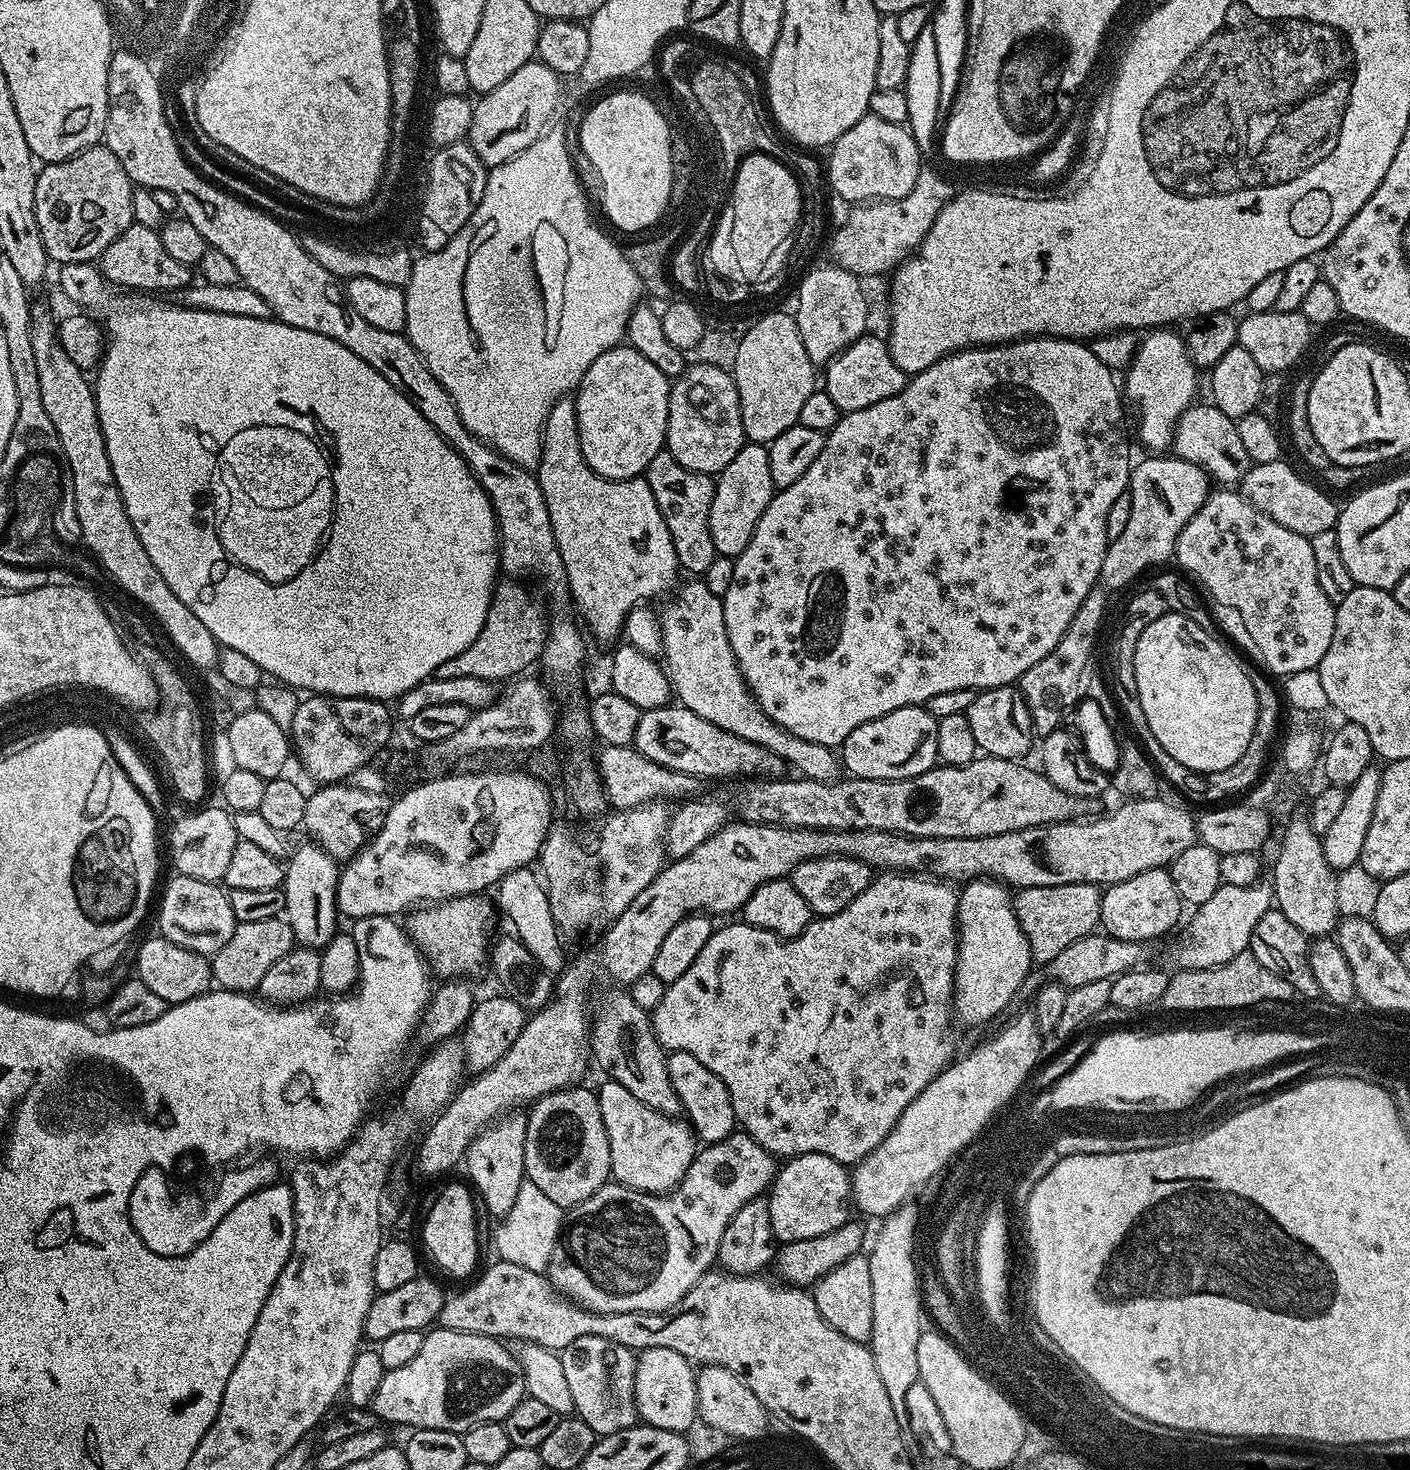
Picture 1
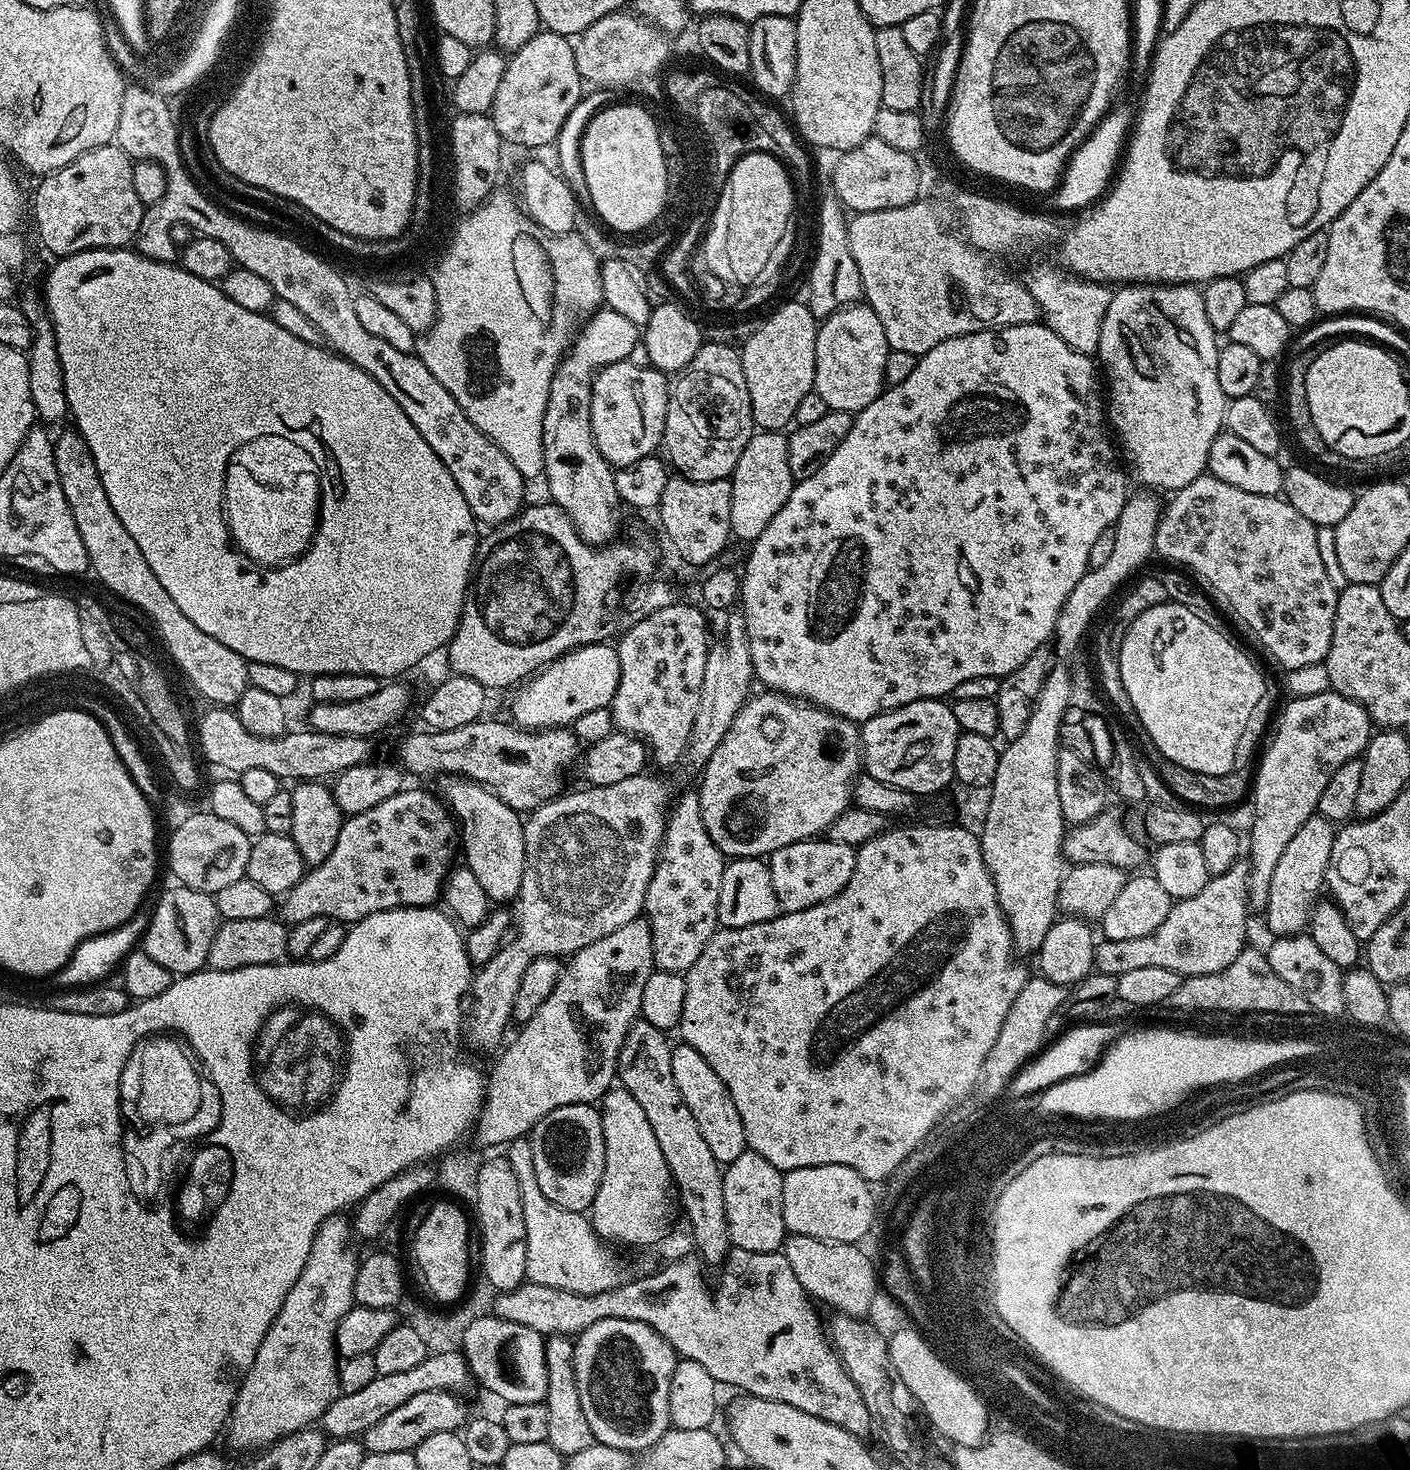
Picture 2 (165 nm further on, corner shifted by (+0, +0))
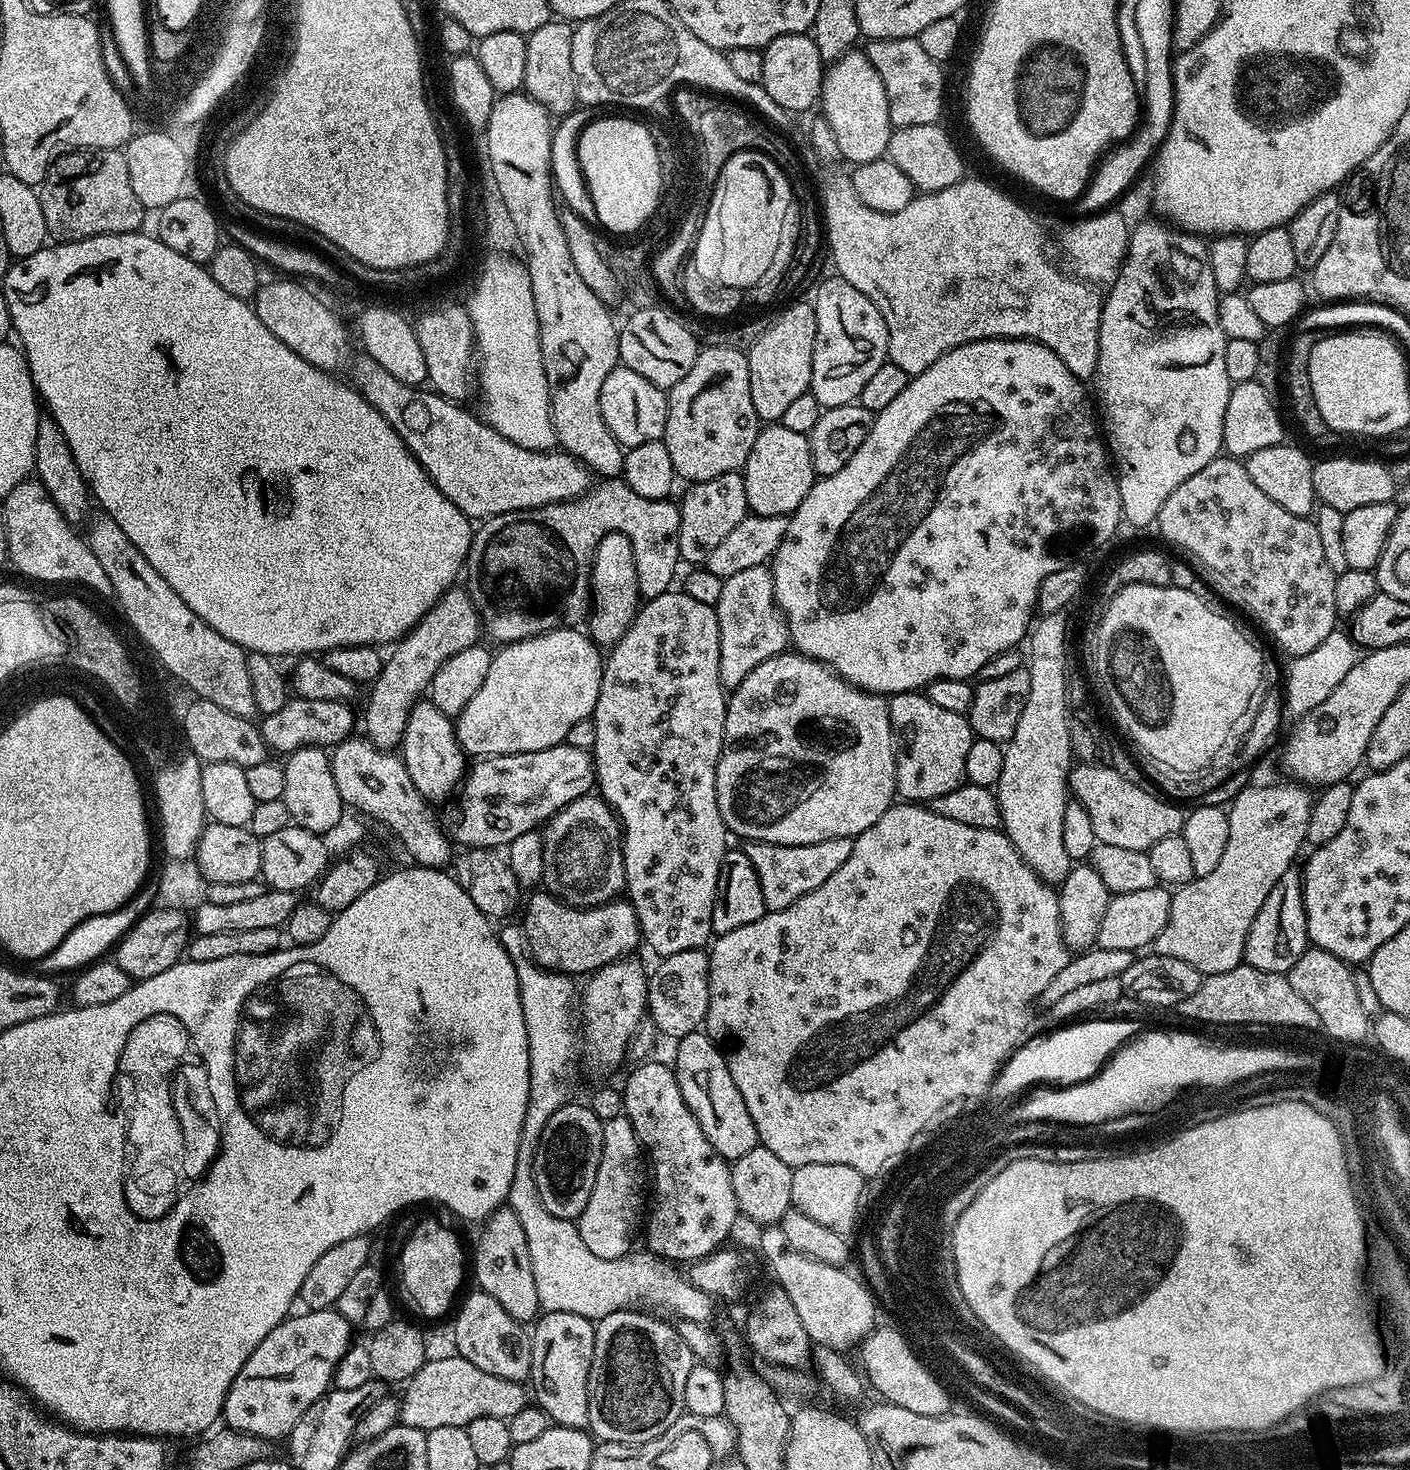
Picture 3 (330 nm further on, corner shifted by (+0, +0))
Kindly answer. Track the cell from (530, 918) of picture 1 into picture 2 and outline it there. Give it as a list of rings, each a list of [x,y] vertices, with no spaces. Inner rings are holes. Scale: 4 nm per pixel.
[[[452,778],[447,781],[448,784],[442,791],[442,799],[448,805],[453,817],[458,821],[459,827],[462,829],[462,840],[464,836],[464,860],[463,863],[474,874],[474,878],[478,878],[478,883],[481,884],[482,890],[486,890],[489,901],[496,906],[504,906],[509,902],[515,901],[520,894],[520,887],[522,886],[522,874],[526,870],[526,842],[524,841],[524,820],[521,813],[515,812],[510,806],[506,806],[506,802],[502,802],[496,795],[493,794],[489,788],[485,788],[483,784],[475,784],[472,780],[465,780],[463,778]]]

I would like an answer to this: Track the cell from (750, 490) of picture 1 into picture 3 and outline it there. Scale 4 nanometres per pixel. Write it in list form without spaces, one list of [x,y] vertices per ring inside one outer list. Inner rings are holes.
[[[779,422],[761,427],[744,463],[742,475],[746,482],[746,502],[751,515],[791,516],[794,510],[798,510],[802,498],[810,494],[818,479],[810,458],[807,435],[786,430],[786,426]]]

